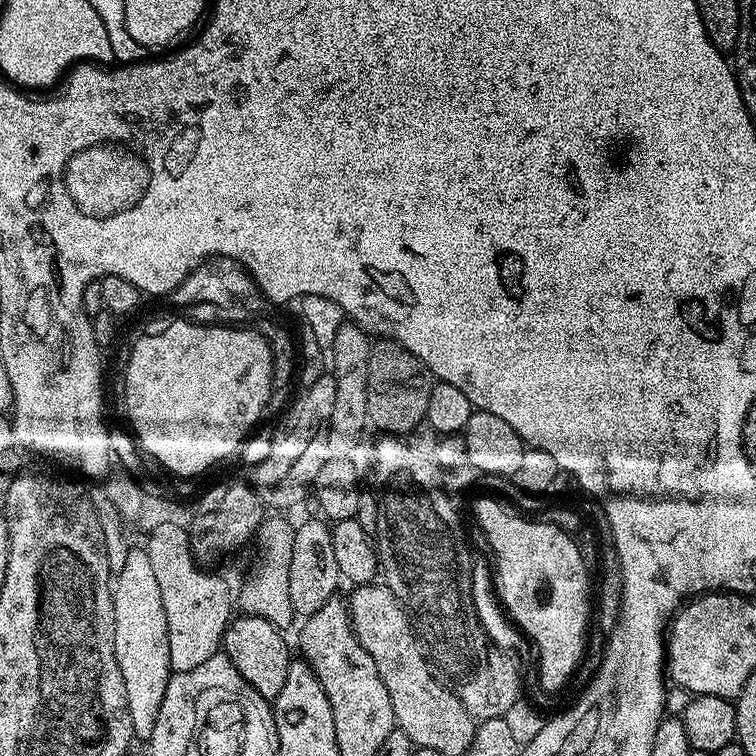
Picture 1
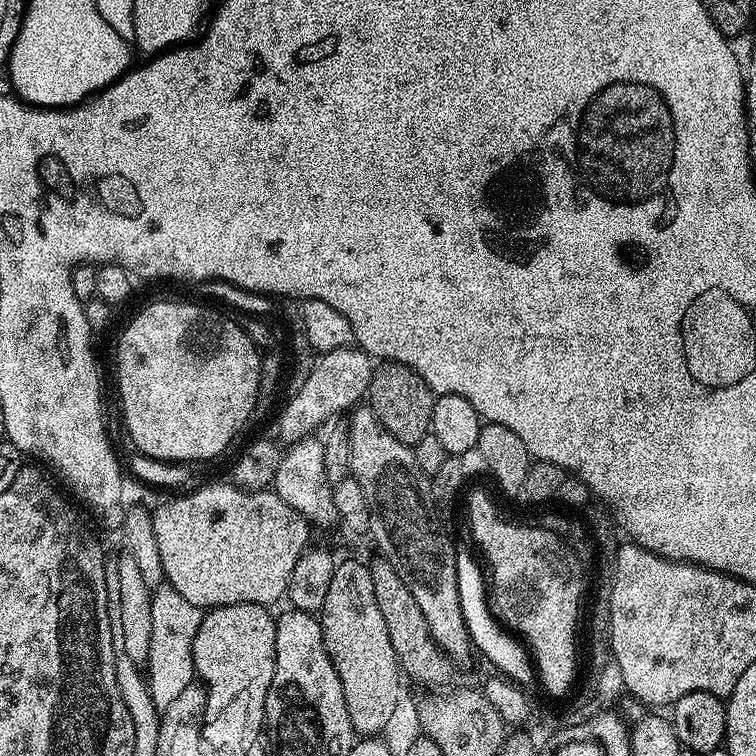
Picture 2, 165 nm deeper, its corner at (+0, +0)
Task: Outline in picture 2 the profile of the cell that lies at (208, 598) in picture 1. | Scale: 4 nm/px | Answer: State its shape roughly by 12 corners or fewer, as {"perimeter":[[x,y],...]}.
{"perimeter":[[167,582],[151,593],[146,679],[165,710],[197,679],[204,612]]}

